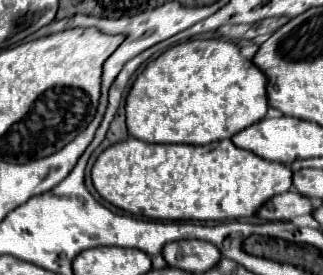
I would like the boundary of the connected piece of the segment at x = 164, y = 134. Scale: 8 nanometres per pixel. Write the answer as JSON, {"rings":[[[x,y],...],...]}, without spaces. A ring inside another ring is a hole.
{"rings":[[[192,39],[170,47],[156,59],[148,61],[144,71],[136,77],[126,97],[126,125],[128,133],[140,141],[150,143],[190,143],[206,145],[220,139],[230,139],[238,131],[264,119],[268,111],[266,77],[248,59],[240,55],[236,43],[224,39]]]}

